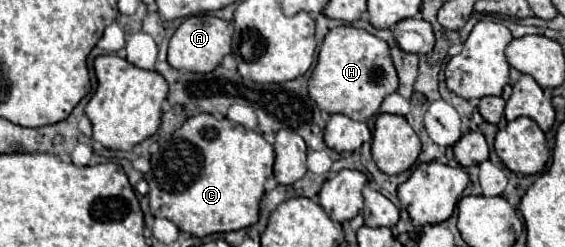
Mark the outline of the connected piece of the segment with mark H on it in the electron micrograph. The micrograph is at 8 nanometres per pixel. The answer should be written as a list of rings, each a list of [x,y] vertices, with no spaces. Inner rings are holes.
[[[334,27],[322,41],[318,63],[308,81],[308,93],[326,113],[342,113],[354,121],[368,121],[378,113],[386,95],[398,89],[398,75],[390,59],[388,43],[364,29]]]

